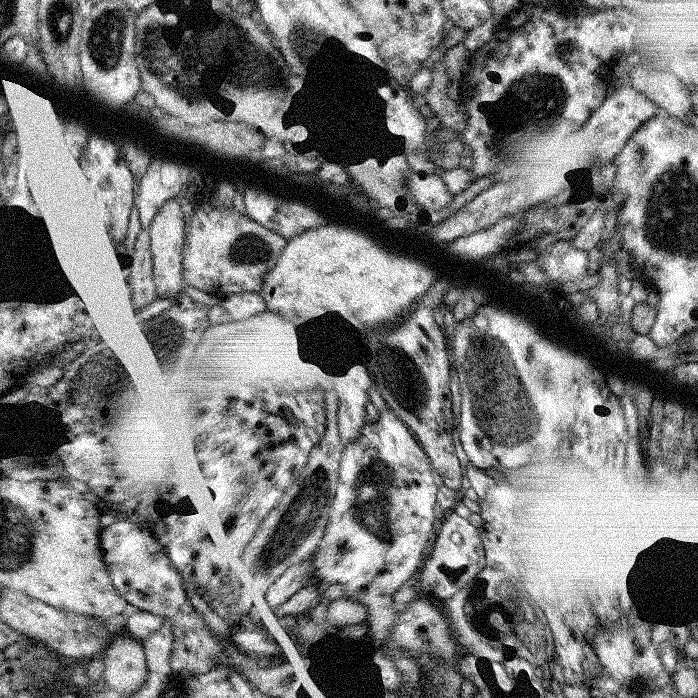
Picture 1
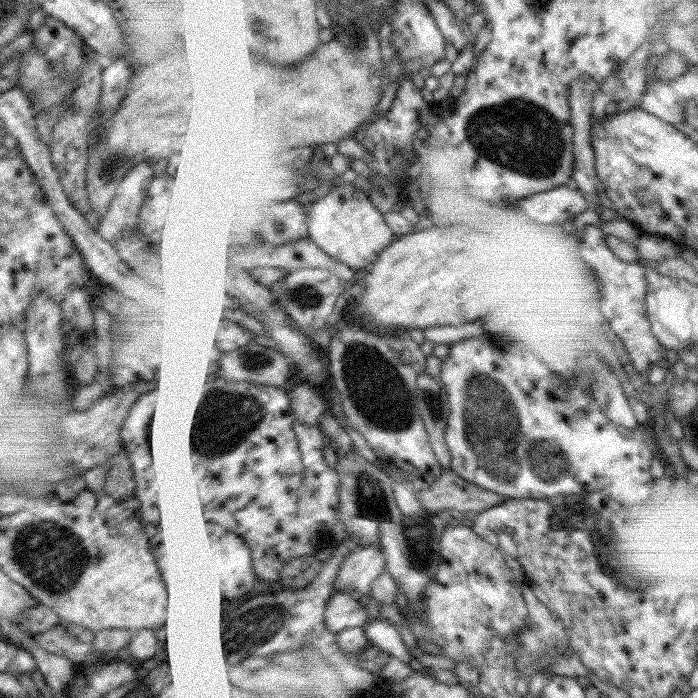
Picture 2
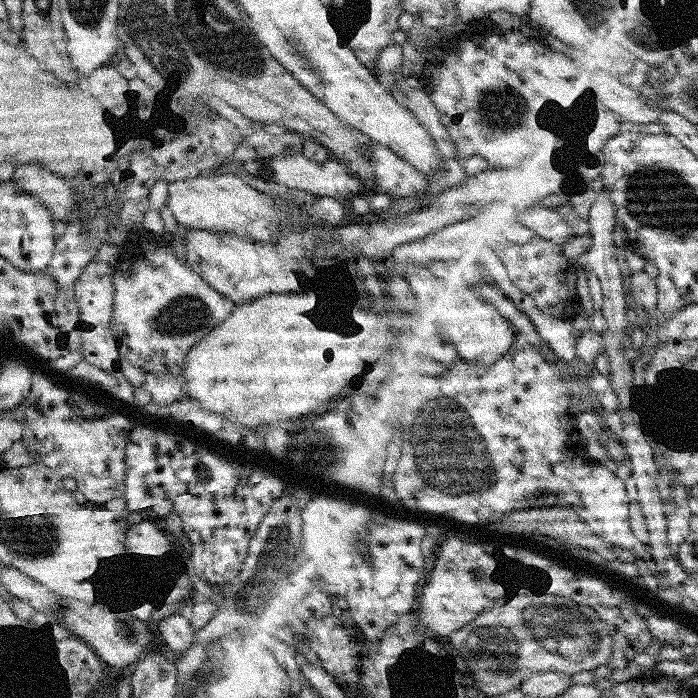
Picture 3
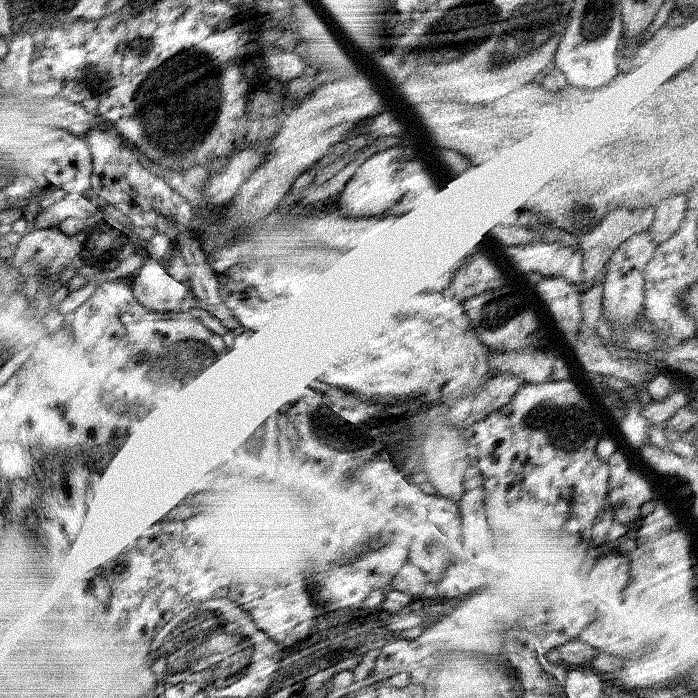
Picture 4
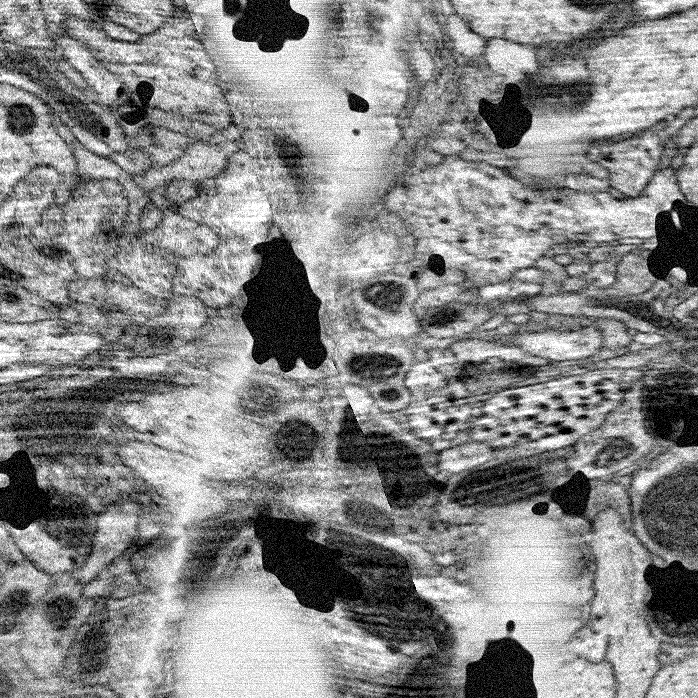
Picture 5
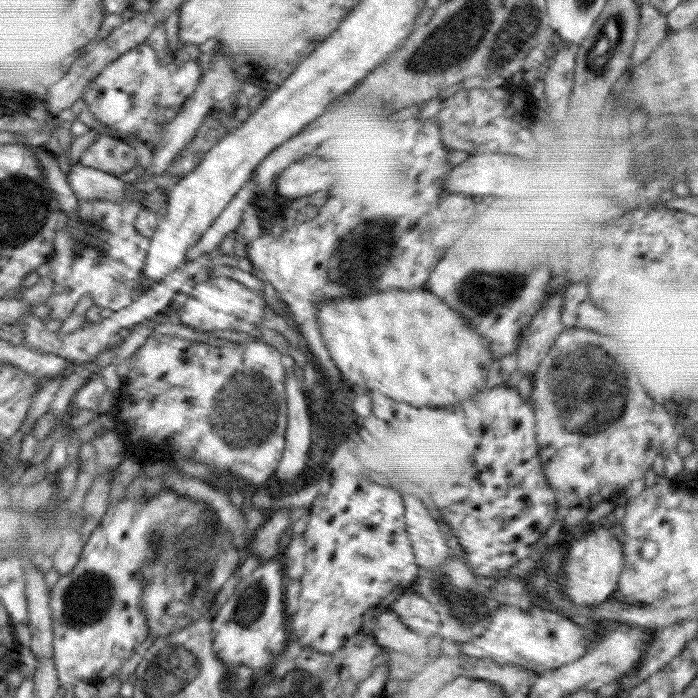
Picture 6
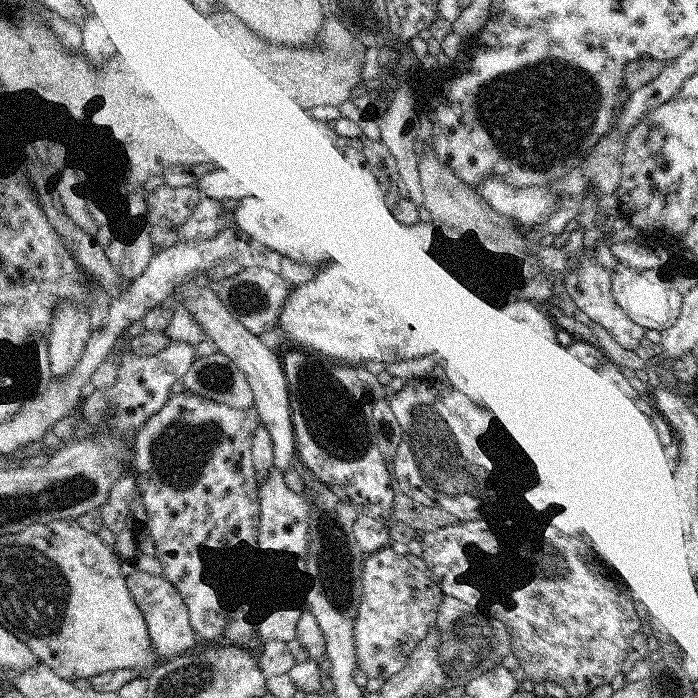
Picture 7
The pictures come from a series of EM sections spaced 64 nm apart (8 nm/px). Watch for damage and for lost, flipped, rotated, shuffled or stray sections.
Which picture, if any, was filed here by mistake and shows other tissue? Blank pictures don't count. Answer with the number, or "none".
5

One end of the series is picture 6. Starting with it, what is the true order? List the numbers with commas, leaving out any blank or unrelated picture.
6, 3, 1, 4, 7, 2

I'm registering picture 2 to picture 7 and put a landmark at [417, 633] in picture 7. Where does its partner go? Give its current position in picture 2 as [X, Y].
[493, 621]

